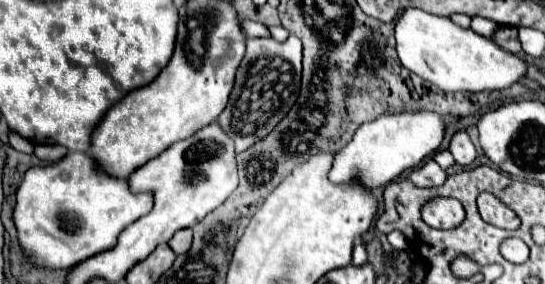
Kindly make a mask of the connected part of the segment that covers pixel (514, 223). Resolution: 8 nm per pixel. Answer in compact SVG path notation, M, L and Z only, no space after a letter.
M482 193L477 198L477 207L482 219L496 227L502 229L518 229L520 227L520 219L514 211L510 211L510 207L498 203L498 199L490 193Z

